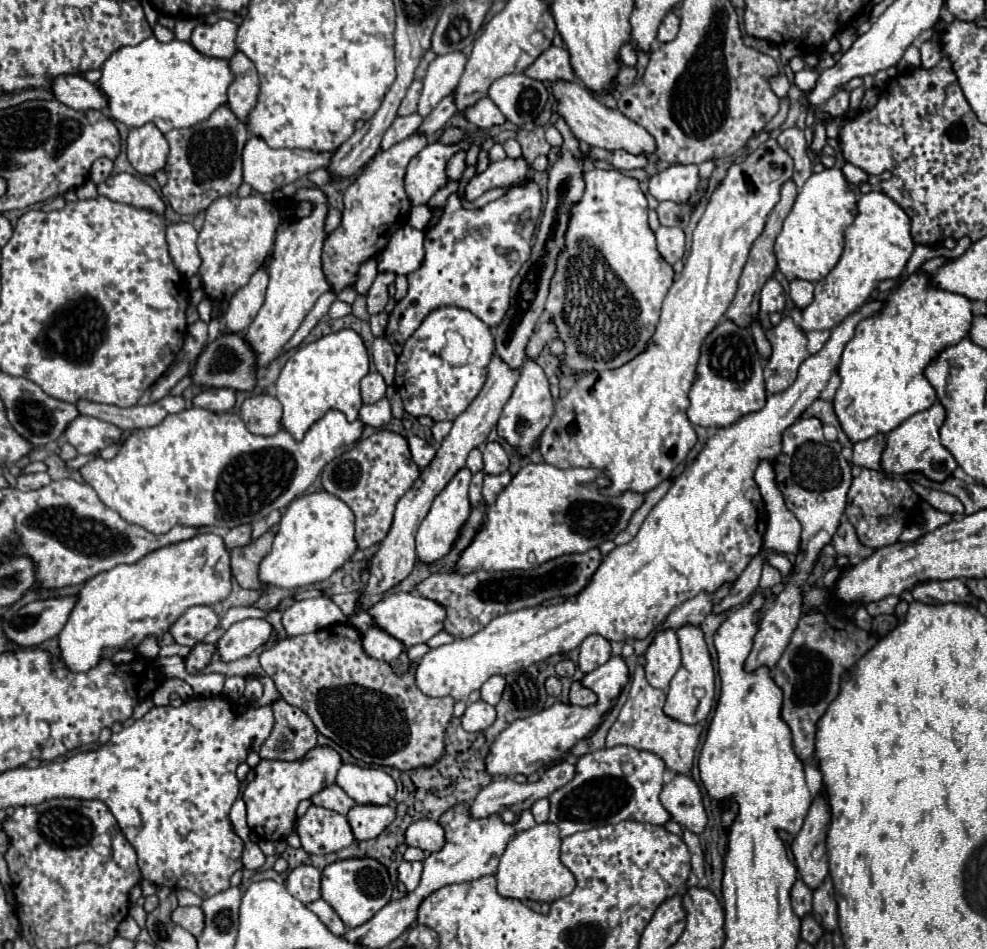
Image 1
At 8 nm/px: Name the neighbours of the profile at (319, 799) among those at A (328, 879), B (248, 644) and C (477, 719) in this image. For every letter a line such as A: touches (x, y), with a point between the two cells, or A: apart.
A: apart
B: apart
C: apart

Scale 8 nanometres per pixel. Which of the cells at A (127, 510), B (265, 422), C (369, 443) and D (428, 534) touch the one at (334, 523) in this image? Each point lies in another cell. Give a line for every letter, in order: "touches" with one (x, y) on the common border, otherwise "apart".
A: touches (295, 498)
B: apart
C: touches (351, 511)
D: apart

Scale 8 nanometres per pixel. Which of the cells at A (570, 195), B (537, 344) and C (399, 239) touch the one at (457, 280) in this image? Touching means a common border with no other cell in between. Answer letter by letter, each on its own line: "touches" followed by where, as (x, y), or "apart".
A: touches (520, 267)
B: apart
C: touches (424, 255)

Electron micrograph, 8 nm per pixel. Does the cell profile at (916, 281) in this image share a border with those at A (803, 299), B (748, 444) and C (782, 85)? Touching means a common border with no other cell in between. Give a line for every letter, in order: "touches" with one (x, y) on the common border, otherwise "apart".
A: apart
B: touches (854, 332)
C: apart

